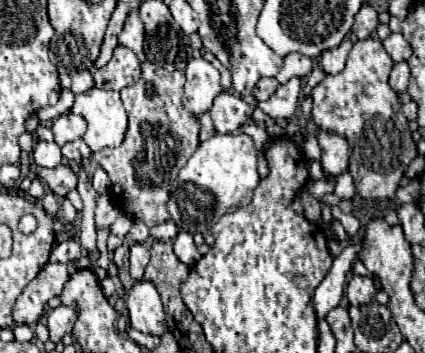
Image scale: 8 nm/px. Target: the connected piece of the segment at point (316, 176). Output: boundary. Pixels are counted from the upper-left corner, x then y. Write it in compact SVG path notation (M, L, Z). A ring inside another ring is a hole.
M309 161L309 181L319 181L319 179L325 179L325 181L335 181L335 177L327 175L321 167L321 161Z

